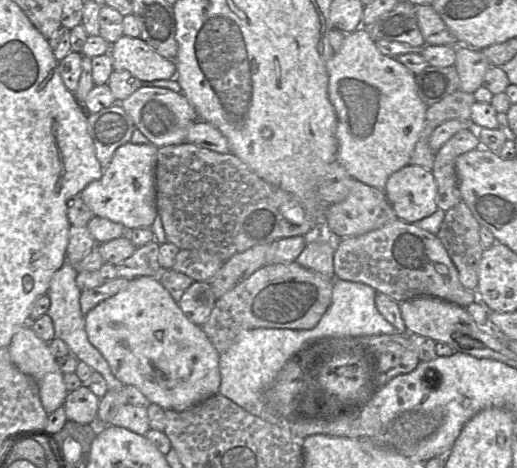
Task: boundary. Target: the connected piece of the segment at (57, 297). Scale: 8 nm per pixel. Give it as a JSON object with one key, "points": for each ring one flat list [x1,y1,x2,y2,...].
{"points":[[67,261,54,273,48,289,50,297,50,307,47,311,53,320,55,337,63,340,79,361,83,361,92,370,100,373,107,384,108,390,119,390,125,386,112,373,110,366,102,354,90,343,85,328,85,315,81,310,80,296,81,290,77,286,76,276,78,269]]}

